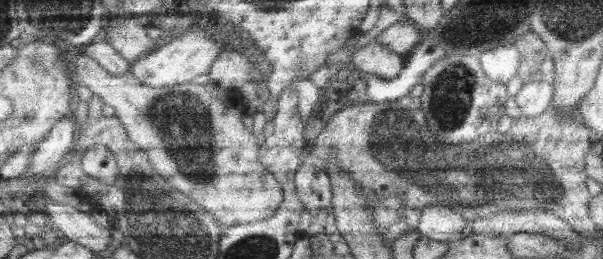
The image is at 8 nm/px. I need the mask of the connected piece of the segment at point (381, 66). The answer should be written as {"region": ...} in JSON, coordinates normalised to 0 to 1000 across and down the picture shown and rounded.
{"region":[[[629,154],[609,170],[605,185],[599,185],[595,201],[585,201],[582,239],[589,247],[592,270],[638,301],[638,309],[652,309],[658,301],[668,263],[672,263],[672,216],[645,193],[638,170],[632,170]]]}

